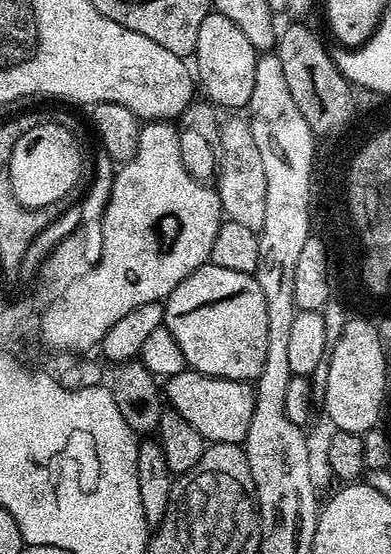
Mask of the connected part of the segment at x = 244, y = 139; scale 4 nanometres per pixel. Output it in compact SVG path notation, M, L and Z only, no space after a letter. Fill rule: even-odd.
M243 116L224 117L219 127L219 203L230 221L258 231L265 224L265 163L261 160L257 143L253 141L250 121L246 117L239 117Z

